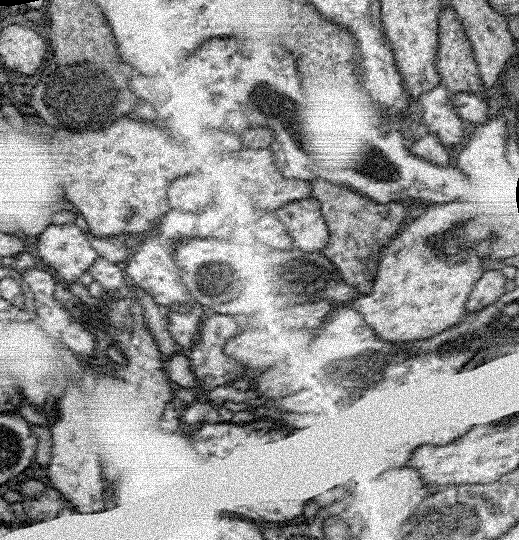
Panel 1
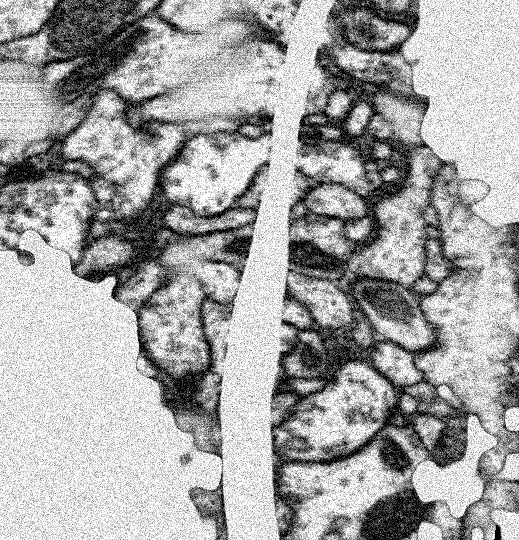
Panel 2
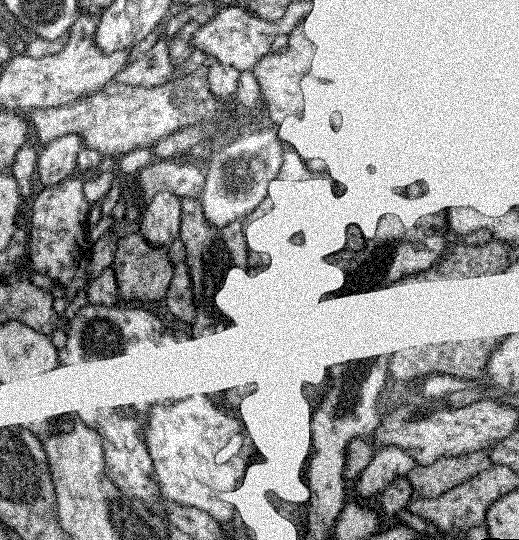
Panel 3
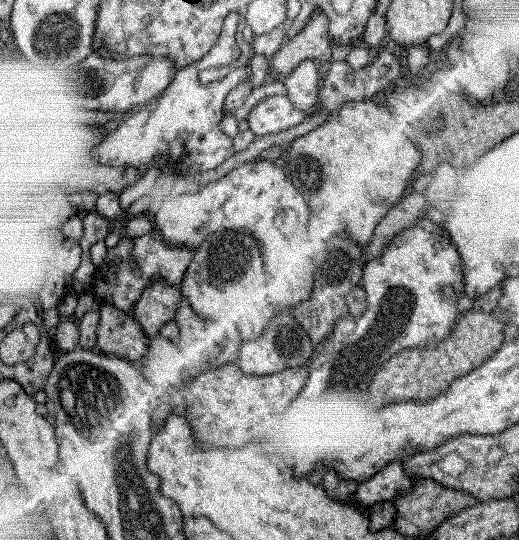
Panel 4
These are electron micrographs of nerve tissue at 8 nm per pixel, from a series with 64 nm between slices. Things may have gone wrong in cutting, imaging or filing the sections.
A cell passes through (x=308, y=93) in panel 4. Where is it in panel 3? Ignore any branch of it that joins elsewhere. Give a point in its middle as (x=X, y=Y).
(x=271, y=4)

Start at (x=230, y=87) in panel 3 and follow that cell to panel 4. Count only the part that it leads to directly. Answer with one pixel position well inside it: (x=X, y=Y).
(x=245, y=138)

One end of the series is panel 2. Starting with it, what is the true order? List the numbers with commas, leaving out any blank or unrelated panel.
2, 3, 1, 4

